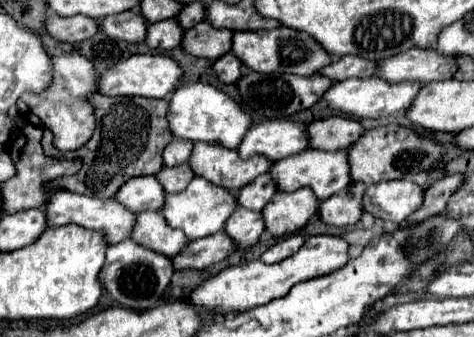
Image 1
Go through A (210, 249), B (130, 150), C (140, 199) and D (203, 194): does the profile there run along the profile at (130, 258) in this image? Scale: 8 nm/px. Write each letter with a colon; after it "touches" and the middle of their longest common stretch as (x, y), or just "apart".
A: touches (172, 265)
B: apart
C: apart
D: apart

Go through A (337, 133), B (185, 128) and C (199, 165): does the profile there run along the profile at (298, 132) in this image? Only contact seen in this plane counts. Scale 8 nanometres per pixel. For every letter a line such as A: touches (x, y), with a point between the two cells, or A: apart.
A: touches (306, 134)
B: touches (244, 134)
C: touches (253, 157)

